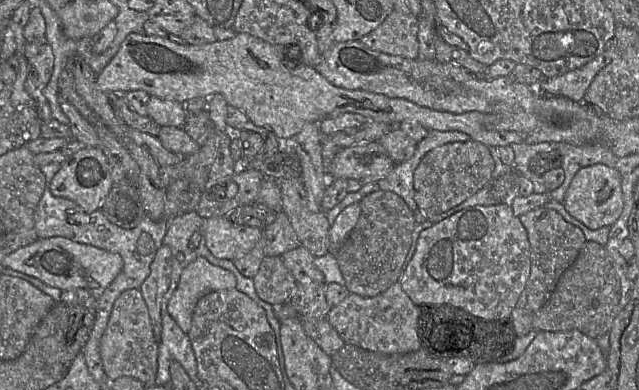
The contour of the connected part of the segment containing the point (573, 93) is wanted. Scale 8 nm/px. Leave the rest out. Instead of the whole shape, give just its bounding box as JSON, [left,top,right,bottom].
[535,51,610,102]

